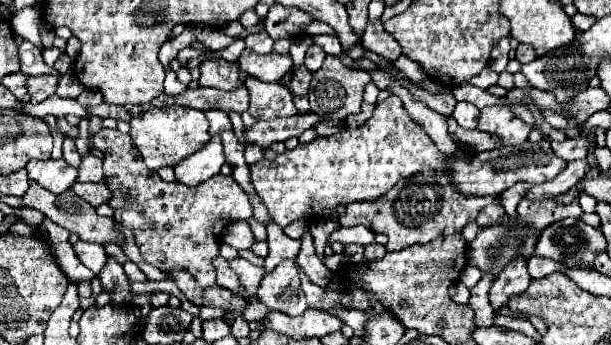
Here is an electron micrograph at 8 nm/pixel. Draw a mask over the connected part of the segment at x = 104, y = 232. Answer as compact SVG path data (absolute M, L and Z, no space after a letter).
M31 183L29 189L27 189L27 193L23 195L19 207L29 207L29 209L41 211L45 217L49 217L59 227L67 229L69 233L77 233L83 241L101 243L101 245L107 243L107 241L113 241L113 243L119 243L121 241L121 235L115 231L115 221L111 217L97 215L97 211L87 201L83 201L81 197L77 197L73 191L67 191L63 195L55 195L55 193L47 191L47 189L43 189L41 185Z

